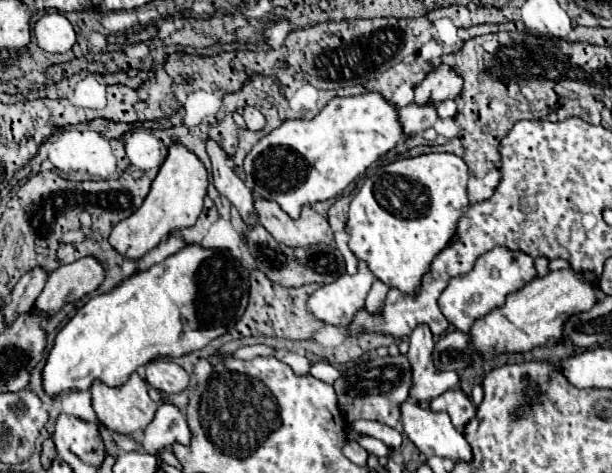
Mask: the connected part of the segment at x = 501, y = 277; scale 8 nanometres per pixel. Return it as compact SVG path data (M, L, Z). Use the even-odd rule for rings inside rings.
M491 249L489 253L481 255L475 261L475 269L461 277L451 277L449 285L439 297L439 309L445 315L445 319L455 325L457 329L465 331L477 317L485 317L485 313L491 313L493 309L505 305L505 299L509 293L521 289L525 283L533 281L537 277L535 259L527 253L517 253L511 249Z

